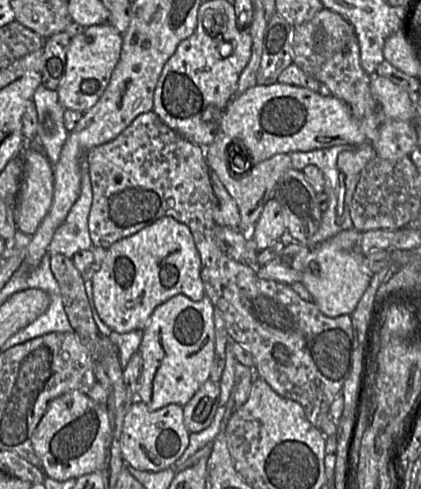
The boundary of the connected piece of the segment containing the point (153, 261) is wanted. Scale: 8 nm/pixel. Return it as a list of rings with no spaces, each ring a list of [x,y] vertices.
[[[162,217],[107,249],[101,268],[91,278],[95,308],[100,319],[112,331],[123,334],[144,330],[155,308],[172,297],[182,294],[194,302],[202,300],[205,292],[200,270],[200,255],[190,229],[172,217]]]

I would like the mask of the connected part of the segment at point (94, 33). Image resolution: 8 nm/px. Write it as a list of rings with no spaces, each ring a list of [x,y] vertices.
[[[109,22],[85,27],[70,39],[65,74],[56,89],[62,107],[84,113],[96,104],[120,58],[122,43],[123,34]]]

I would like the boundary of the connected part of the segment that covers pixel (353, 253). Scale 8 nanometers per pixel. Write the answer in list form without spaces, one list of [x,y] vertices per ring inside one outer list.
[[[354,228],[343,230],[309,251],[300,282],[328,317],[350,315],[371,281],[373,273],[365,267],[365,254],[359,250],[360,235]]]

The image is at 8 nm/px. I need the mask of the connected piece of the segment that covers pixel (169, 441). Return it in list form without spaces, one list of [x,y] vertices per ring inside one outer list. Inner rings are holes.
[[[135,399],[124,418],[121,436],[121,454],[124,464],[136,470],[159,472],[171,467],[184,453],[190,433],[183,422],[183,406],[167,405],[151,411]]]

